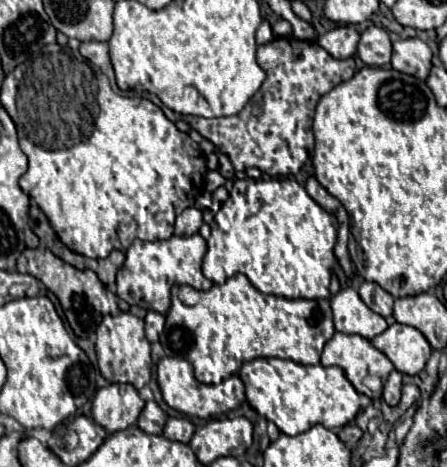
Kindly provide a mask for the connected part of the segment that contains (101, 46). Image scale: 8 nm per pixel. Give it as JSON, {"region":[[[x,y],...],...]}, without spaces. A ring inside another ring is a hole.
{"region":[[[87,41],[87,43],[81,43],[79,47],[81,55],[85,59],[89,59],[93,65],[97,65],[105,75],[107,79],[111,81],[111,87],[115,93],[119,93],[119,87],[115,85],[115,75],[113,75],[113,67],[111,67],[111,61],[109,61],[109,51],[107,51],[107,43],[99,43],[99,41]]]}

